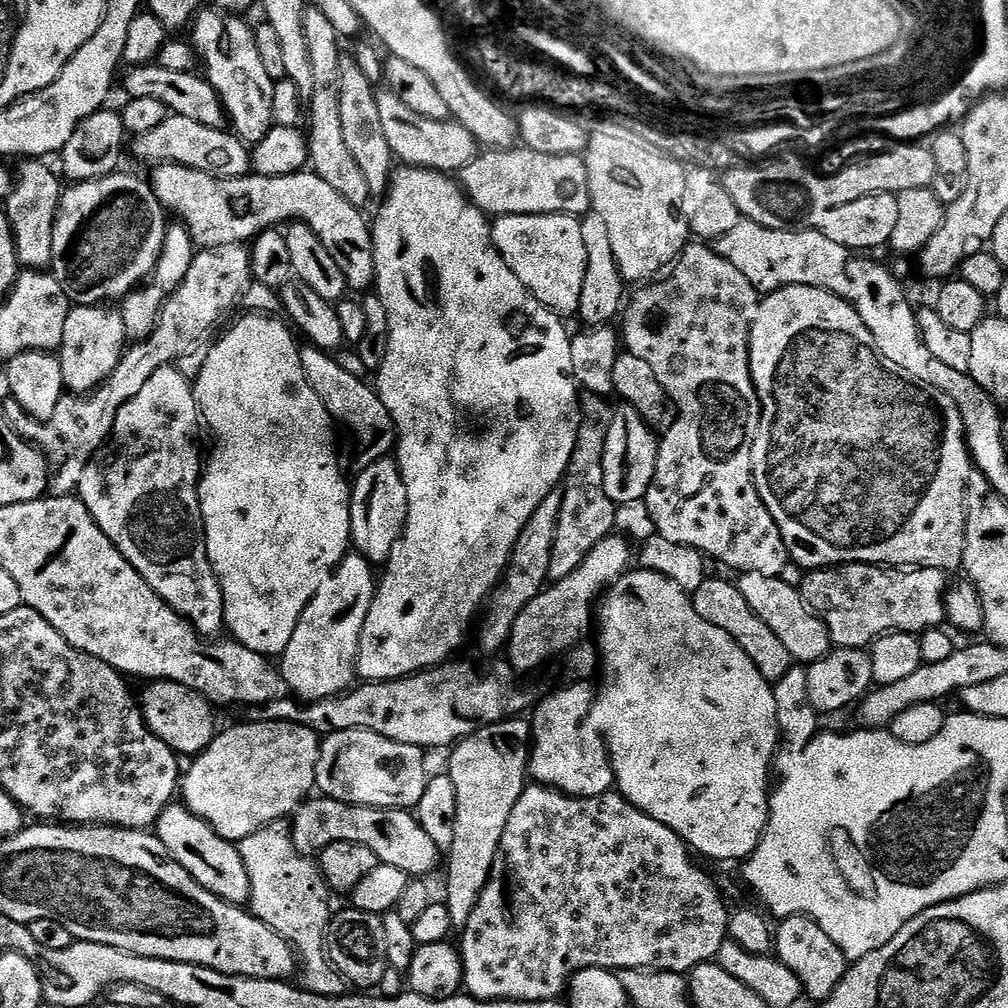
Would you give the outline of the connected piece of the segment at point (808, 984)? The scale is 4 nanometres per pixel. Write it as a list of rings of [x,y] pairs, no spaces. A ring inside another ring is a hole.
[[[803,914],[783,917],[774,932],[775,955],[799,978],[803,991],[822,1002],[835,990],[848,972],[849,957],[845,956],[836,939],[818,921]]]

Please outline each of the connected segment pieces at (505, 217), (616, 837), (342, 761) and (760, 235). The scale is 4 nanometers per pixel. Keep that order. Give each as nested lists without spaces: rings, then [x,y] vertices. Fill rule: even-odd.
[[[512,210],[507,214],[500,214],[492,224],[492,242],[510,261],[512,268],[524,279],[527,286],[542,284],[542,292],[550,294],[550,282],[560,282],[558,266],[566,266],[566,252],[580,250],[584,237],[584,226],[581,217],[567,216],[564,210]]]
[[[532,782],[525,787],[524,793],[512,811],[510,822],[504,831],[502,845],[502,868],[504,864],[504,885],[499,888],[496,882],[489,883],[480,893],[472,912],[468,916],[468,929],[464,932],[462,959],[464,962],[464,984],[477,984],[479,991],[488,998],[516,998],[521,995],[520,984],[524,984],[525,993],[532,994],[535,988],[560,988],[571,981],[573,972],[587,966],[596,966],[603,962],[608,966],[619,966],[621,969],[640,968],[655,965],[659,958],[665,969],[691,970],[696,965],[719,957],[720,948],[729,939],[730,909],[716,885],[716,880],[704,868],[696,865],[693,849],[687,840],[671,828],[669,824],[633,804],[627,796],[616,790],[601,793],[600,796],[576,796],[556,786],[545,786]]]
[[[337,728],[329,731],[320,745],[320,768],[328,771],[328,776],[353,801],[362,804],[373,802],[391,802],[397,806],[419,805],[422,794],[426,794],[426,786],[430,779],[428,764],[424,761],[425,749],[419,744],[402,742],[369,728]]]
[[[741,219],[726,236],[727,242],[732,243],[732,263],[737,264],[748,281],[764,294],[774,292],[786,284],[805,282],[831,290],[847,289],[850,284],[847,246],[820,232],[824,230],[819,227],[796,227],[800,228],[771,228],[756,220]]]

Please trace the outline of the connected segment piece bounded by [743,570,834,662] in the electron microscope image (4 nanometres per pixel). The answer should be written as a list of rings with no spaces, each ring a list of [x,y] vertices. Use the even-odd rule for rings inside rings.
[[[748,570],[743,574],[746,581],[754,582],[766,589],[766,597],[756,602],[758,608],[762,607],[759,608],[758,614],[778,634],[793,661],[811,662],[822,658],[830,651],[834,644],[832,633],[823,619],[810,607],[801,589],[800,593],[790,581],[783,580],[780,576],[768,576],[772,574],[764,570]]]

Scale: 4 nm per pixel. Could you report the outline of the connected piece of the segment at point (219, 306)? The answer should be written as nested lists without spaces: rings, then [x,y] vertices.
[[[232,241],[230,243],[211,244],[199,249],[186,272],[186,278],[180,283],[176,291],[169,296],[160,313],[160,322],[146,337],[135,341],[125,351],[118,366],[101,384],[83,392],[68,392],[60,397],[52,415],[53,429],[59,432],[63,441],[72,445],[68,456],[65,455],[59,470],[59,480],[64,484],[65,491],[73,491],[73,488],[84,476],[88,462],[96,450],[111,437],[113,424],[117,418],[117,412],[134,394],[142,390],[142,387],[150,380],[153,374],[160,368],[171,365],[174,359],[180,357],[194,342],[198,341],[218,320],[226,310],[230,309],[239,299],[242,300],[245,292],[251,285],[250,274],[254,272],[251,251],[243,243]]]

